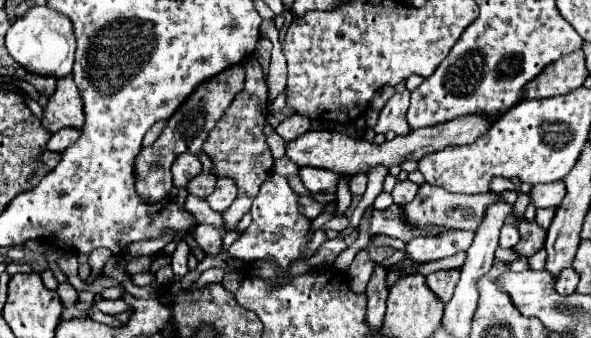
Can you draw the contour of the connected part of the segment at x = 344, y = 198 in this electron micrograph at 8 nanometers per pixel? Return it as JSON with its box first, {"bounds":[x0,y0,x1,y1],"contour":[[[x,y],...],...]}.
{"bounds":[336,178,352,216],"contour":[[[340,178],[340,186],[338,186],[338,192],[336,192],[336,200],[338,200],[336,216],[344,216],[346,210],[350,208],[350,202],[352,202],[352,196],[350,196],[350,190],[348,190],[346,180],[348,178]]]}

